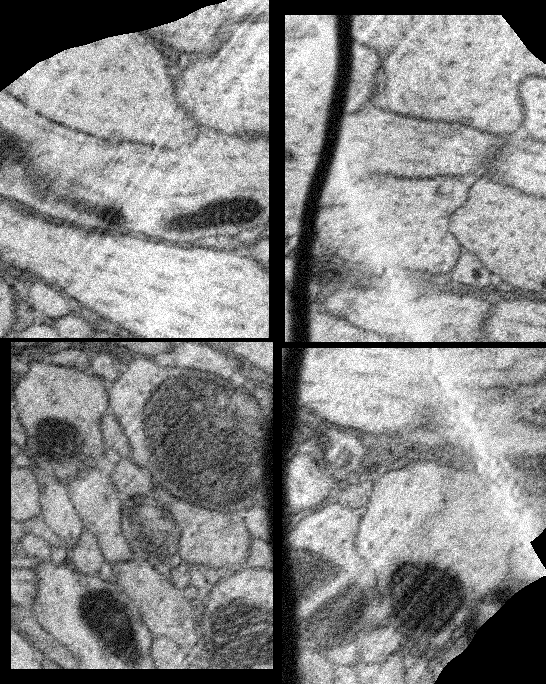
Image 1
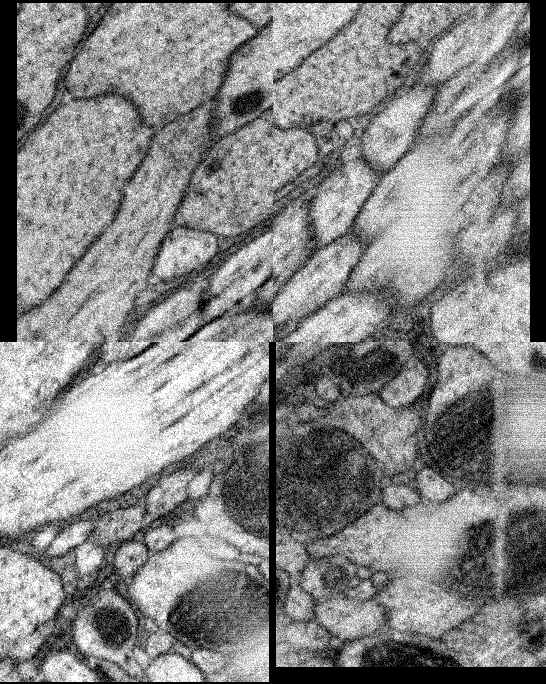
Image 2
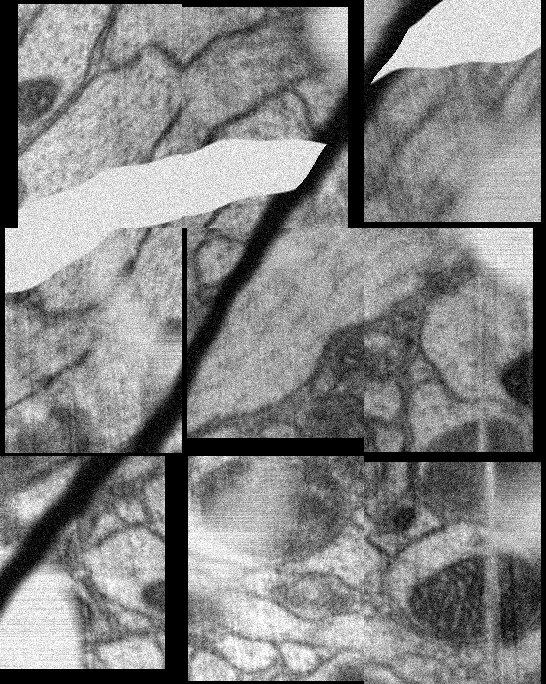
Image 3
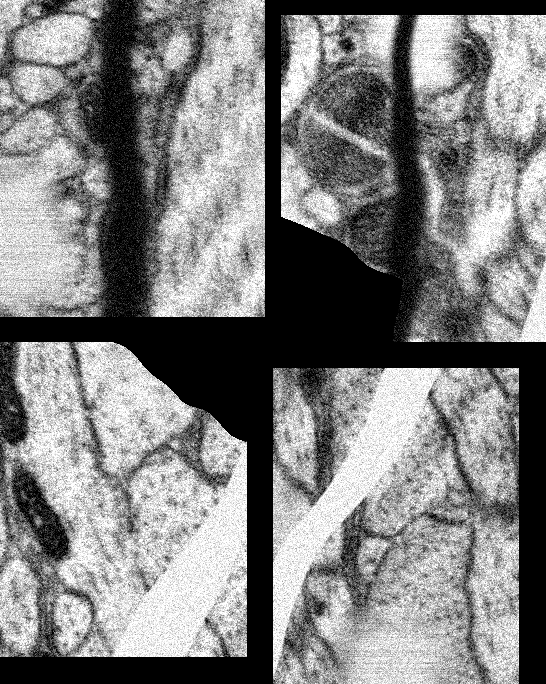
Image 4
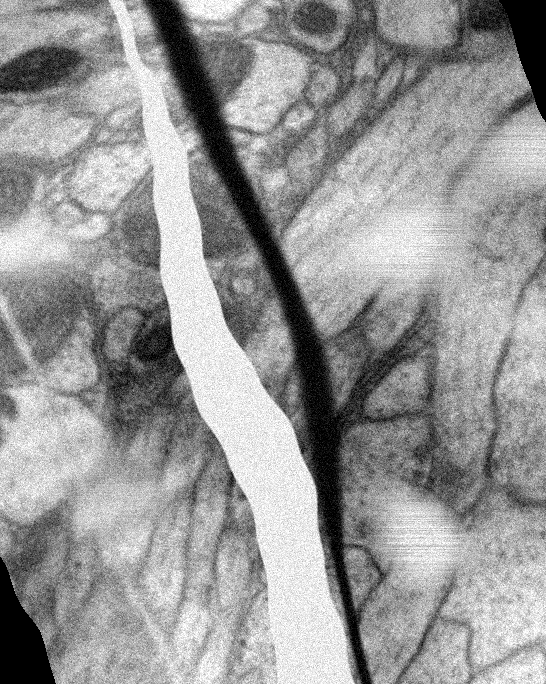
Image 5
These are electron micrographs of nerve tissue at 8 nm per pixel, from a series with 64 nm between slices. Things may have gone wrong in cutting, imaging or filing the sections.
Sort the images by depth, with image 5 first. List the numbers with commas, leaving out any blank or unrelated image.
5, 2, 4, 1, 3

